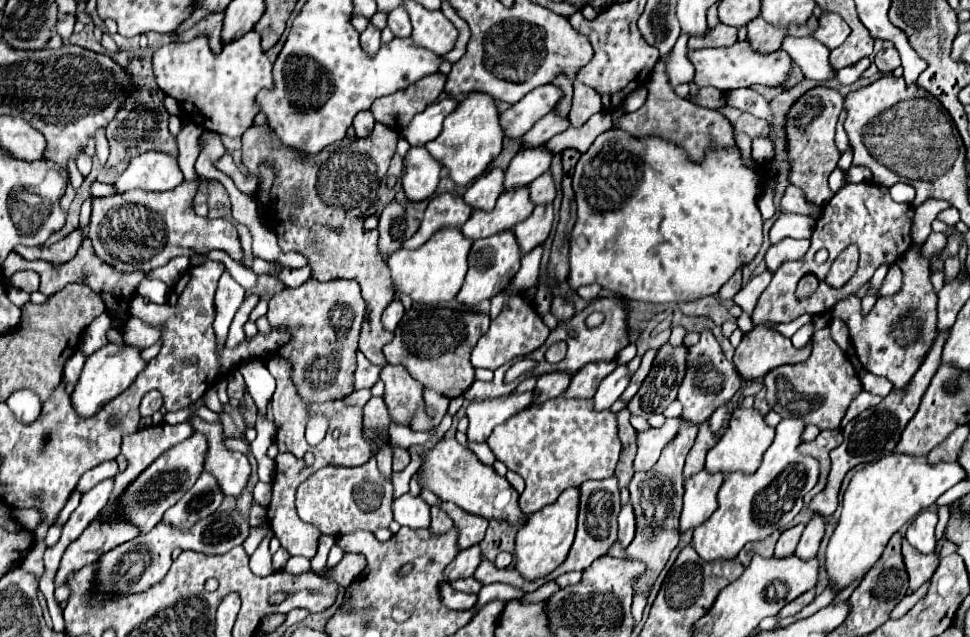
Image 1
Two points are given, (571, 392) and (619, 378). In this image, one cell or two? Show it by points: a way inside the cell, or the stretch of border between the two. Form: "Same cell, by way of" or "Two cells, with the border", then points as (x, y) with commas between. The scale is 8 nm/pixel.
Two cells, with the border (592, 400), (600, 383), (616, 369), (617, 365)

